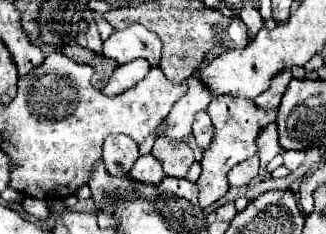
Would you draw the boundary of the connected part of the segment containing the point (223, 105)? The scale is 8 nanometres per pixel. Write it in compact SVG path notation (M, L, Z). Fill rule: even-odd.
M226 95L212 99L212 103L208 105L206 111L214 125L214 139L212 139L210 147L204 151L202 175L198 179L198 201L200 201L202 209L208 209L214 201L218 201L228 191L228 181L226 181L228 171L234 165L246 161L250 155L256 153L256 137L258 137L262 125L274 123L276 115L278 115L276 113L278 109L262 111L250 99L238 99L238 97L226 97ZM206 179L210 179L210 183Z

